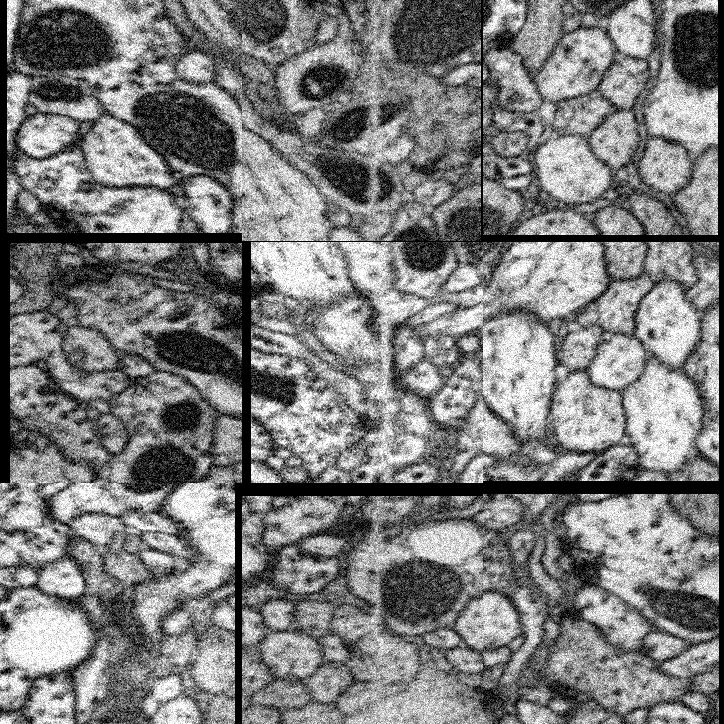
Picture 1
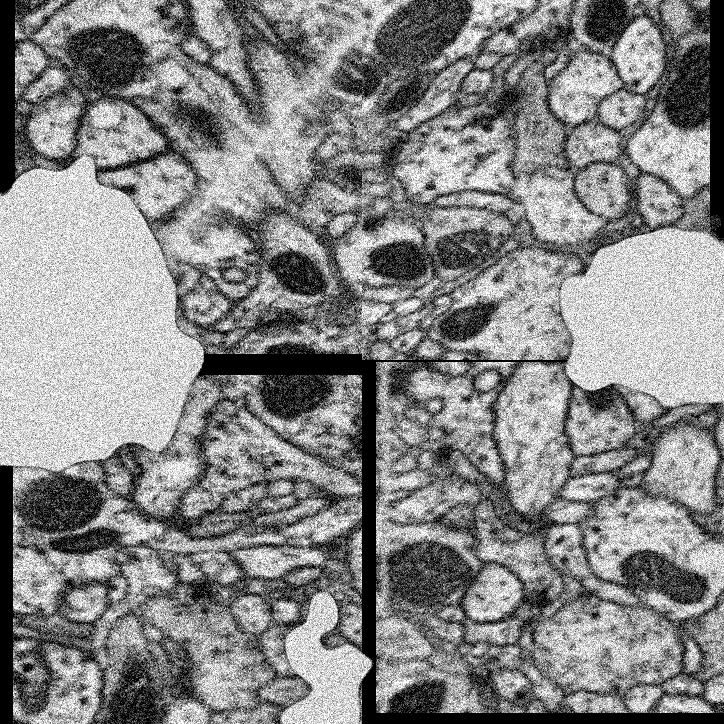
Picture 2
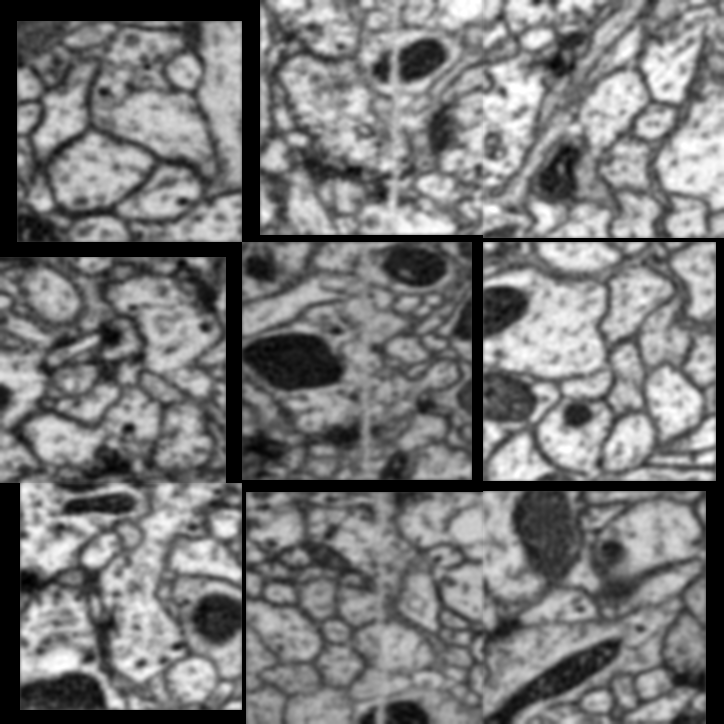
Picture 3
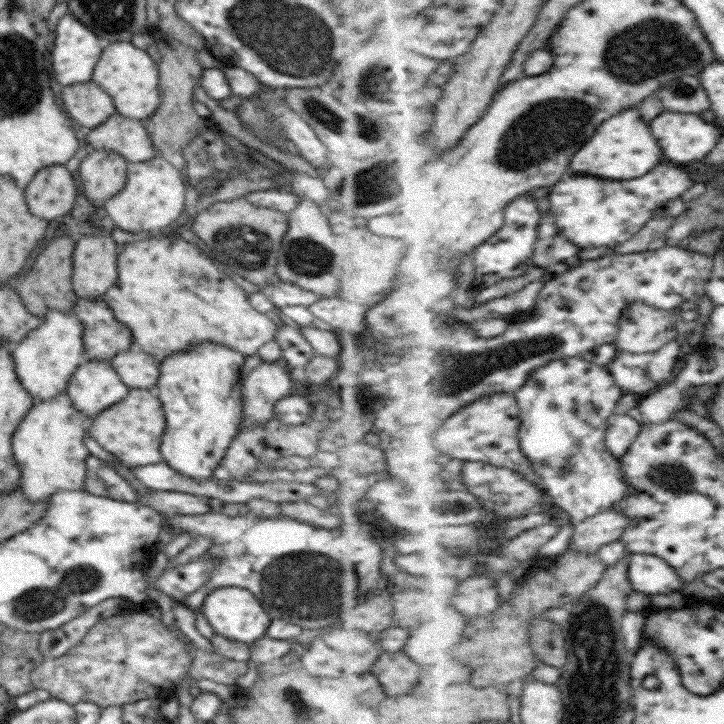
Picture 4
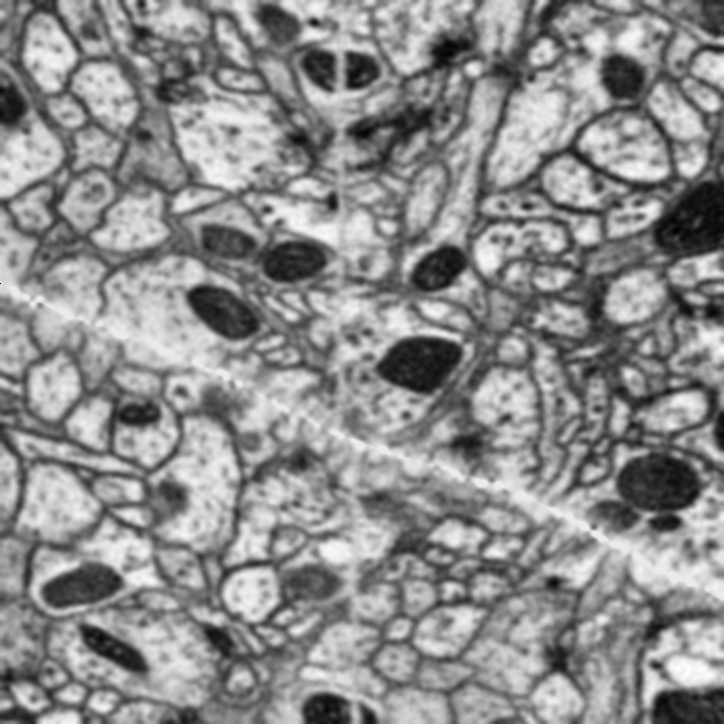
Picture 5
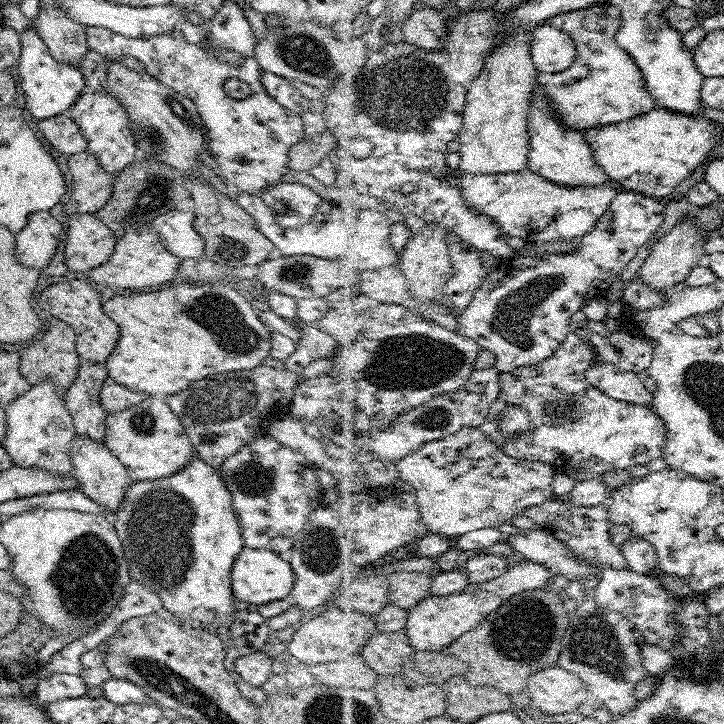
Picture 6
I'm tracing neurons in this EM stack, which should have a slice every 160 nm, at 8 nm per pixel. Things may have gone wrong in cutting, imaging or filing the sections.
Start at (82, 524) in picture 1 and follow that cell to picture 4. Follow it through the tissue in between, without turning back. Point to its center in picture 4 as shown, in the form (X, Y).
(589, 538)

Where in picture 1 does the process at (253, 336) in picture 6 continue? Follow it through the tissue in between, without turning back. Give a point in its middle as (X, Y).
(556, 266)

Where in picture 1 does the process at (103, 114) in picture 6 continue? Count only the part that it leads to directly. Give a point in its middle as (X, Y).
(581, 58)

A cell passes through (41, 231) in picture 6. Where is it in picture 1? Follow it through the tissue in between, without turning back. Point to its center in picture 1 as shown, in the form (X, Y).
(665, 165)

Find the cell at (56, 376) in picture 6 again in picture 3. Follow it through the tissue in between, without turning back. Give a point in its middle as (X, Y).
(661, 339)

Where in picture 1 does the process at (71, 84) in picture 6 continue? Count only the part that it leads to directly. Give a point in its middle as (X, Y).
(631, 27)

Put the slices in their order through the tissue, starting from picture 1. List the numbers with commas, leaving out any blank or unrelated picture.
1, 4, 2, 5, 3, 6

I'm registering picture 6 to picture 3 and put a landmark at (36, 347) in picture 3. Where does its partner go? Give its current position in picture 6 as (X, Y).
(671, 332)

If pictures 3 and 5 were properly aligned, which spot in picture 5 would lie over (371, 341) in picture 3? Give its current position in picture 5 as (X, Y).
(334, 341)

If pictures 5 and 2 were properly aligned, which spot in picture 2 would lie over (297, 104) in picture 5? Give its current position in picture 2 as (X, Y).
(398, 111)

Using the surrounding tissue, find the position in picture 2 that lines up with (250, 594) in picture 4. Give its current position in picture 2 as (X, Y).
(482, 583)

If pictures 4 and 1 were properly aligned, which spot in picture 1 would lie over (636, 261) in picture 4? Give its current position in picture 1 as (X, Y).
(96, 269)

